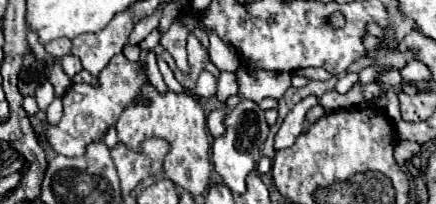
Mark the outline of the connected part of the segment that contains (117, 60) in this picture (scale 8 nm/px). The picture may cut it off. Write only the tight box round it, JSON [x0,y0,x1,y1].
[47,54,149,156]

